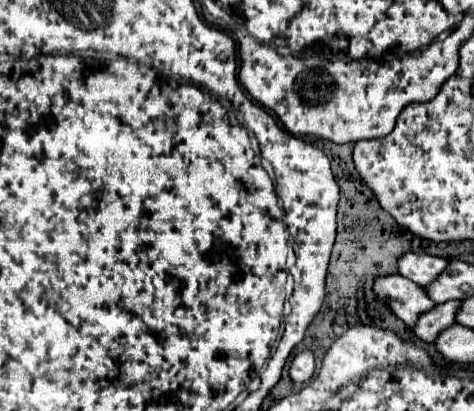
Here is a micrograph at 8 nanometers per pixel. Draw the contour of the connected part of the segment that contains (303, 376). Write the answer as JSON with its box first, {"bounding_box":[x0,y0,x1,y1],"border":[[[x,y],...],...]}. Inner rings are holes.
{"bounding_box":[291,349,315,383],"border":[[[311,349],[301,351],[299,355],[295,355],[293,363],[291,363],[291,379],[295,383],[307,383],[315,373],[315,355]]]}

